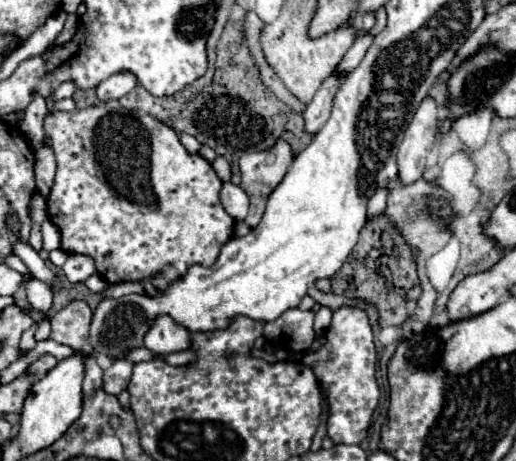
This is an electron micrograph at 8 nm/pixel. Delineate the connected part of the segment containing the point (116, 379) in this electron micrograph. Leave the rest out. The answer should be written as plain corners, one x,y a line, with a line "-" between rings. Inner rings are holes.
130,359
114,361
112,367
104,371
106,393
120,395
120,391
124,391
128,387
128,381
130,381
130,375
132,375
132,367
134,367
134,363

